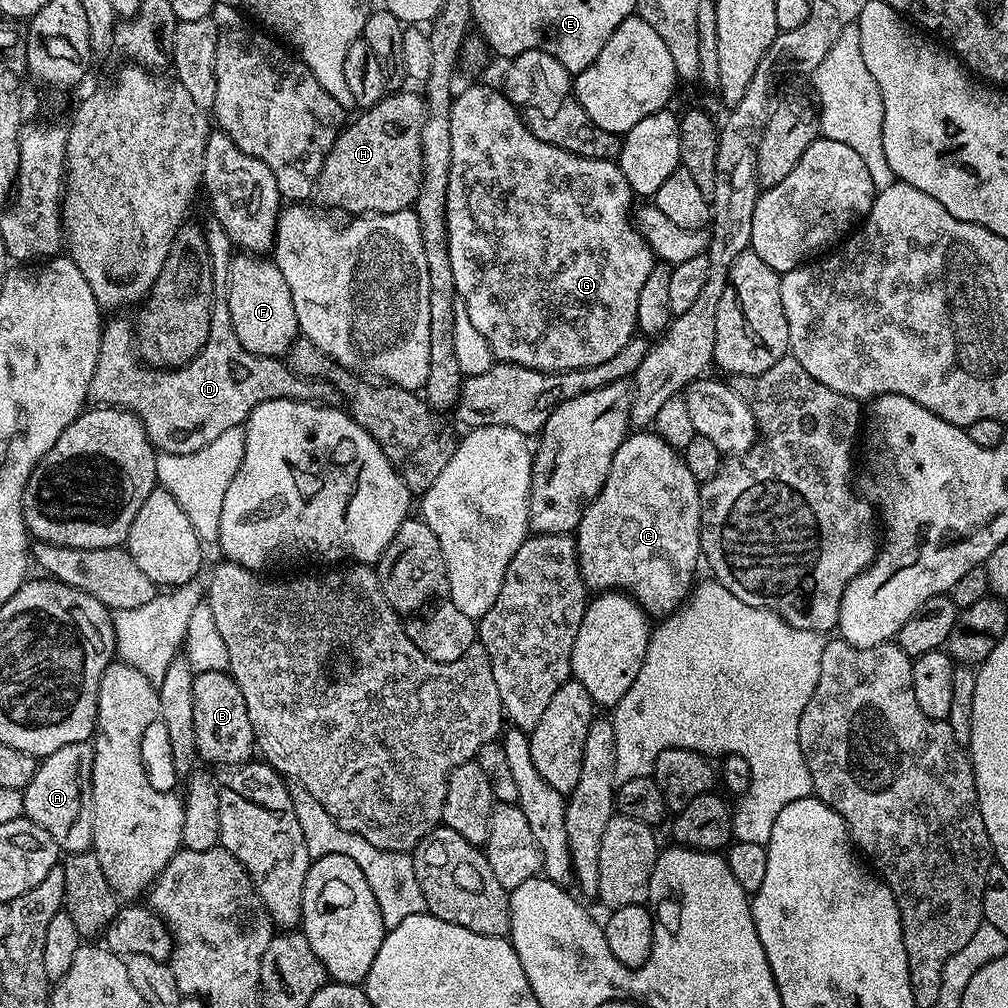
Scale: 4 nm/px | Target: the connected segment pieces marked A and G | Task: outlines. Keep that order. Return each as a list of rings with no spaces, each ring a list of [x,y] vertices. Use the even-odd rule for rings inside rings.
[[[91,743],[62,746],[39,761],[34,778],[23,789],[24,816],[46,830],[65,853],[87,852],[92,847]]]
[[[476,84],[465,92],[455,93],[450,114],[450,134],[452,165],[445,204],[450,270],[454,270],[454,286],[463,315],[474,326],[474,330],[478,330],[482,338],[486,338],[493,357],[506,364],[536,368],[542,372],[574,371],[576,368],[592,367],[613,358],[618,350],[622,350],[622,346],[626,346],[637,335],[638,296],[654,263],[652,248],[630,219],[630,213],[634,208],[634,193],[626,182],[619,163],[588,160],[558,146],[539,141],[527,128],[517,106],[504,96],[503,91],[499,87],[487,88],[484,84]]]

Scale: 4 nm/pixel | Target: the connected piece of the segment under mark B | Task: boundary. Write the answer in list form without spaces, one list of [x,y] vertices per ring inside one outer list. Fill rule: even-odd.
[[[210,670],[195,673],[194,738],[197,757],[201,761],[209,760],[215,766],[247,764],[253,759],[256,739],[250,726],[250,714],[246,714],[246,698],[242,698],[242,690],[231,672]]]

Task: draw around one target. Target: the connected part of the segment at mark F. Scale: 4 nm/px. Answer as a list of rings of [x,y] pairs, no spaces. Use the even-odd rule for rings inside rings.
[[[241,251],[228,264],[228,309],[234,326],[234,334],[238,334],[238,342],[246,350],[256,356],[283,357],[298,339],[298,318],[294,314],[294,298],[290,294],[290,286],[286,286],[286,278],[282,278],[282,270],[275,259],[265,258],[260,254]]]

